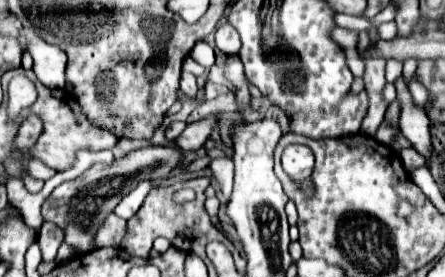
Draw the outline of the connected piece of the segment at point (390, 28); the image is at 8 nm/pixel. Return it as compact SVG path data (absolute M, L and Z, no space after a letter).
M394 21L383 23L378 28L378 36L382 40L390 41L397 35L397 26Z

